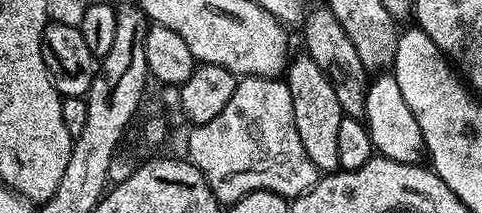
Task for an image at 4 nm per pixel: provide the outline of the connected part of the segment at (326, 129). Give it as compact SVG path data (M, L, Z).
M305 52L299 54L299 58L289 59L284 71L286 87L292 92L292 116L296 116L296 132L300 132L300 144L304 144L304 152L308 152L308 160L312 160L314 167L320 172L334 172L339 169L338 129L340 120L344 117L340 108L340 100L336 100L336 92L332 92L332 84L328 76L324 76L316 60L312 60Z

